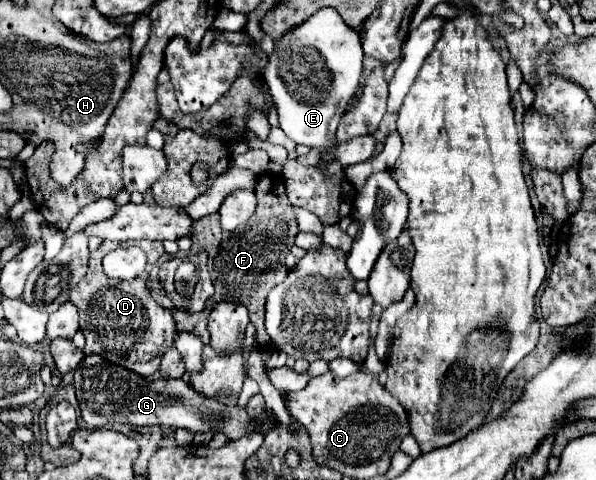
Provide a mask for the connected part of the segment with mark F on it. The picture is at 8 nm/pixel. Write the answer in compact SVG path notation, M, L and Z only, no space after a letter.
M271 174L259 176L255 194L257 194L257 202L259 202L257 212L243 228L237 228L233 232L223 230L219 226L219 214L205 216L203 220L197 222L199 224L199 238L205 240L205 252L209 254L207 268L209 268L211 280L215 284L215 296L207 302L207 308L203 308L197 314L181 312L175 308L171 308L171 314L175 318L177 332L187 330L187 332L201 336L203 346L209 344L207 316L209 316L213 302L219 302L223 298L247 302L247 292L255 292L255 316L251 316L251 322L257 326L257 342L259 342L259 346L269 344L269 336L267 336L265 324L263 324L265 322L265 298L275 284L285 280L285 276L287 276L285 256L289 254L291 246L295 244L295 236L299 230L297 230L293 206L285 194L285 186L283 186L281 176L271 176Z

